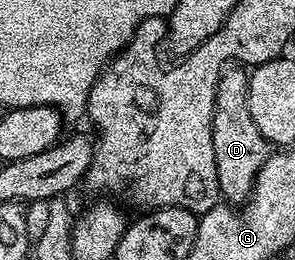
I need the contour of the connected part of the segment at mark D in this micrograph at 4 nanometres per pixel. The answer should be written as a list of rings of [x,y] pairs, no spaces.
[[[229,66],[220,73],[216,83],[214,98],[214,166],[218,166],[218,186],[220,195],[228,202],[243,202],[252,192],[258,170],[270,154],[270,145],[266,138],[254,126],[254,117],[250,115],[248,105],[249,73],[240,66]]]

